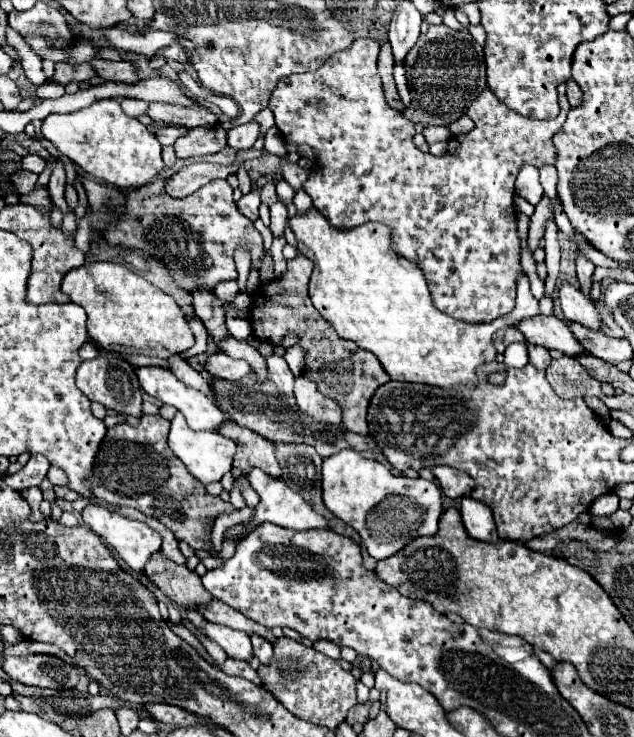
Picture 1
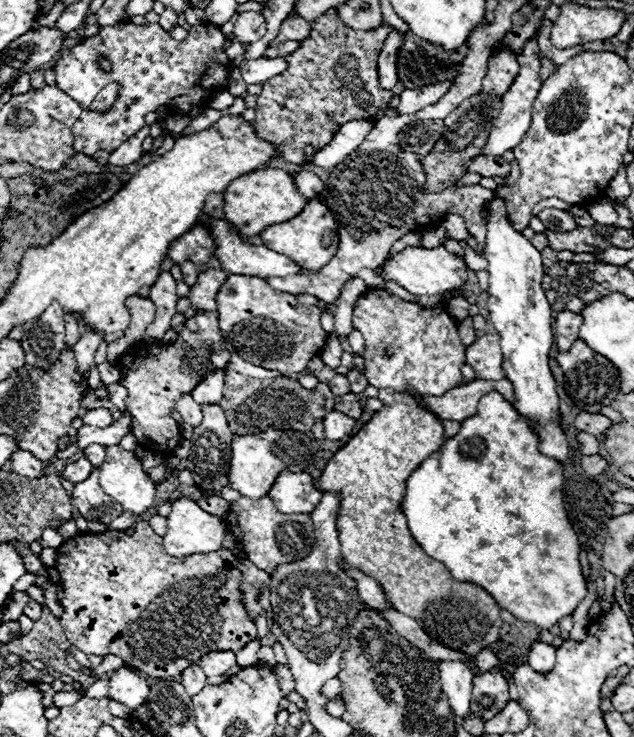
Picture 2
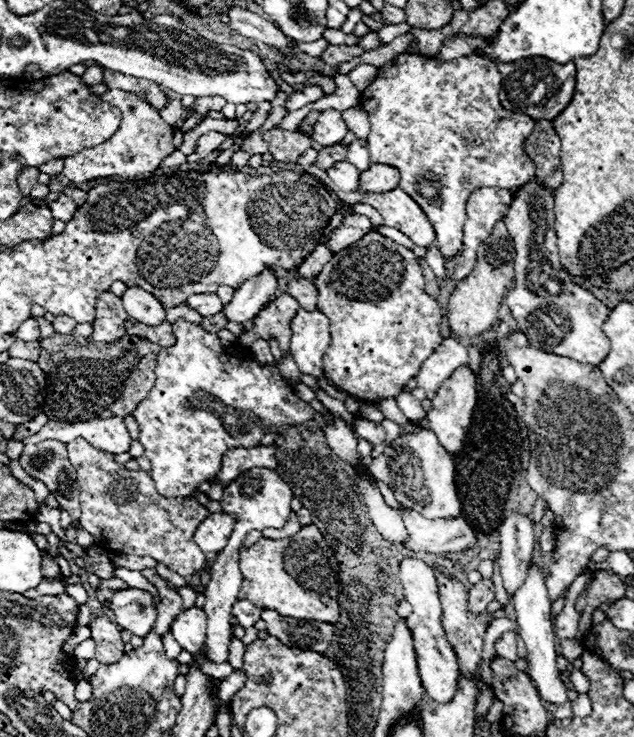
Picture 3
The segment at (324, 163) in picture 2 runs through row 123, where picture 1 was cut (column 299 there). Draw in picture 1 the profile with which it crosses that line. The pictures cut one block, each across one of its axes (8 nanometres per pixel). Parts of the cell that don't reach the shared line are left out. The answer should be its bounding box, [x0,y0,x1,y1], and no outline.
[284,346,304,376]

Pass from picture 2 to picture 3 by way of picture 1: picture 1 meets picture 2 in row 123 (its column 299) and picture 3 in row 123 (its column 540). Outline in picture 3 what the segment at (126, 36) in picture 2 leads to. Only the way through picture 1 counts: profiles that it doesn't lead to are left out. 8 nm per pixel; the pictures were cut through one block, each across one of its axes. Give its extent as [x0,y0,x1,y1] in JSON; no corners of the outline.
[64,90,176,182]

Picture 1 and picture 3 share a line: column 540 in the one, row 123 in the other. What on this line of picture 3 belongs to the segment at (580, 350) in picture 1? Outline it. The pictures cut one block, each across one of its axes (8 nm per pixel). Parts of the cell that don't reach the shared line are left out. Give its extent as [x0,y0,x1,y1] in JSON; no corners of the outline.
[312,108,348,146]

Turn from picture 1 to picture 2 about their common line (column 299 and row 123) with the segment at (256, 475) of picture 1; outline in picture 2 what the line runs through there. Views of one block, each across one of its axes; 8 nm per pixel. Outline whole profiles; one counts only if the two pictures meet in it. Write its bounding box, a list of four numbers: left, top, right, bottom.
[482,38,540,156]

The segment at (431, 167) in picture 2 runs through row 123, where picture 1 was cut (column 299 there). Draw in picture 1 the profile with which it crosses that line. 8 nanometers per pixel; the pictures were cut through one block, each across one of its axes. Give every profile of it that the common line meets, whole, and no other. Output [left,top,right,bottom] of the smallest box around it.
[276,444,360,542]

